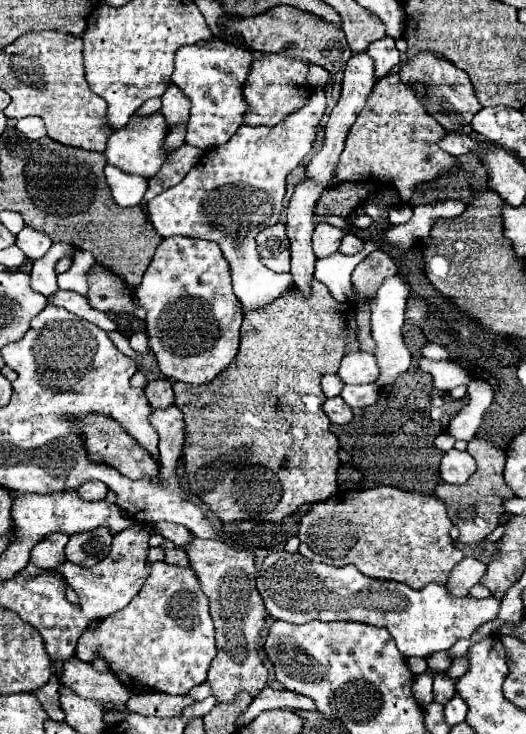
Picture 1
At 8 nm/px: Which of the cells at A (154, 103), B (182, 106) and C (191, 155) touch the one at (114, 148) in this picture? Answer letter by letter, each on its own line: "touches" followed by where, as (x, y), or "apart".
A: touches (144, 116)
B: touches (163, 120)
C: touches (159, 169)

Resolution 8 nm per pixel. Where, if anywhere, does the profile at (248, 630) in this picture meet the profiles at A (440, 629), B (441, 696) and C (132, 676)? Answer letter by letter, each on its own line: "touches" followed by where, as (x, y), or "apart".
A: touches (261, 596)
B: apart
C: touches (210, 617)

